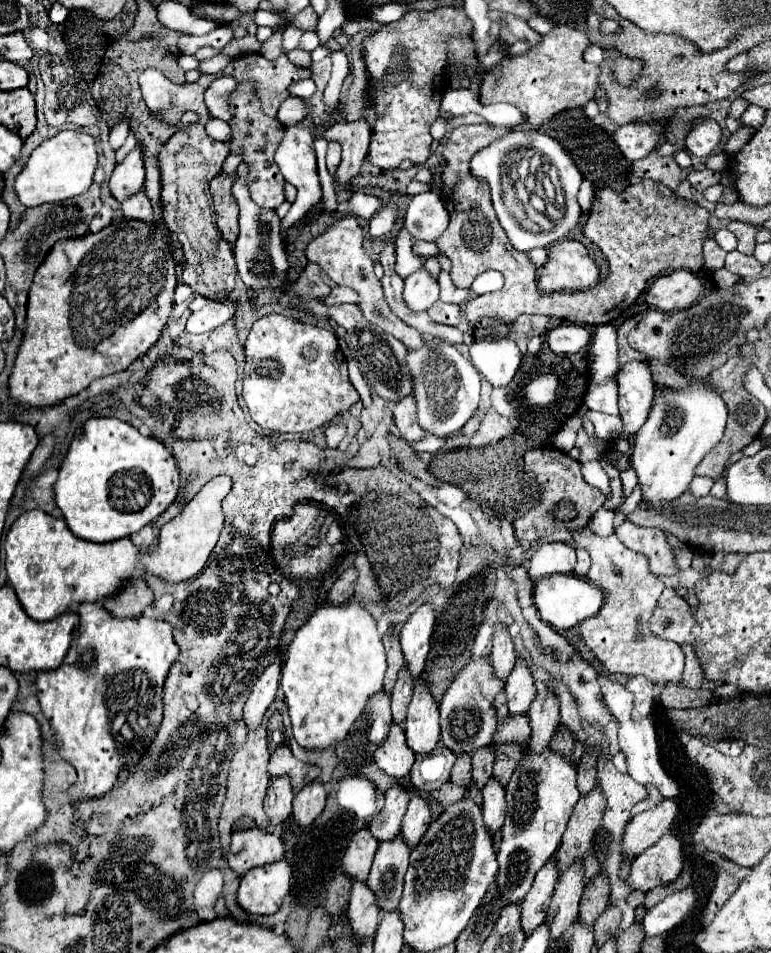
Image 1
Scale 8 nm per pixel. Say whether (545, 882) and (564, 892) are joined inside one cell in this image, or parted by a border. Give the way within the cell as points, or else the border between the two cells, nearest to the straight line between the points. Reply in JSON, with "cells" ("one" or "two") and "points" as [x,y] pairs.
{"cells":"two","points":[[545,923],[547,910],[549,909],[549,904],[551,901],[551,896],[553,895],[555,884],[557,883],[558,877],[560,875]]}

